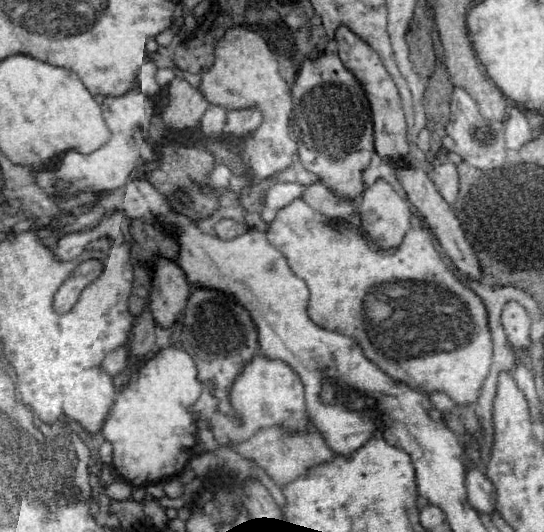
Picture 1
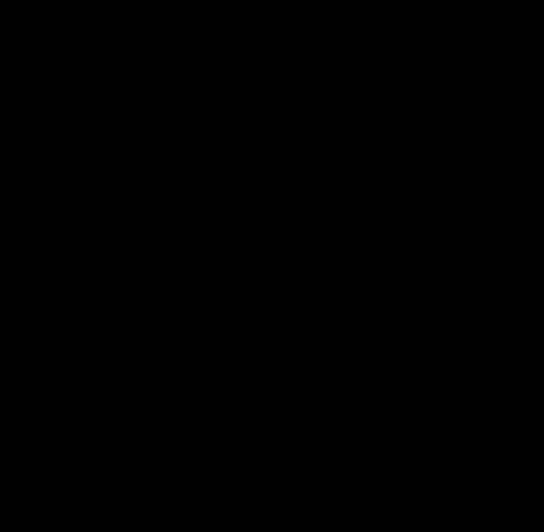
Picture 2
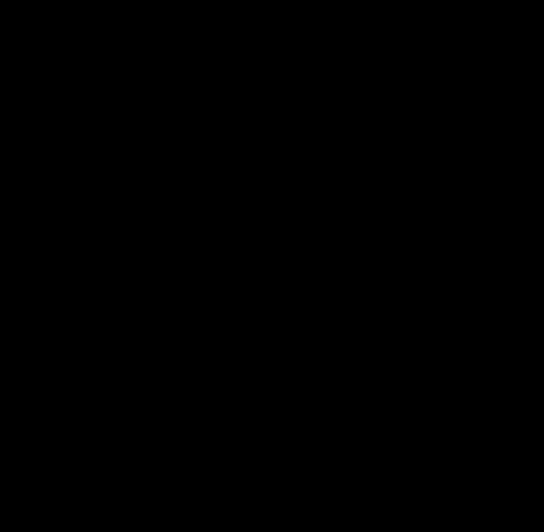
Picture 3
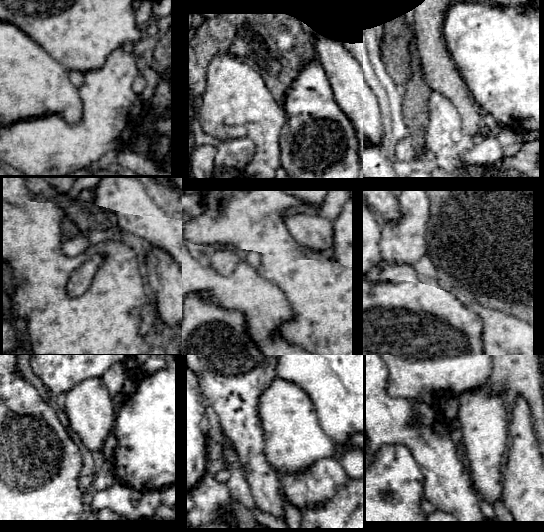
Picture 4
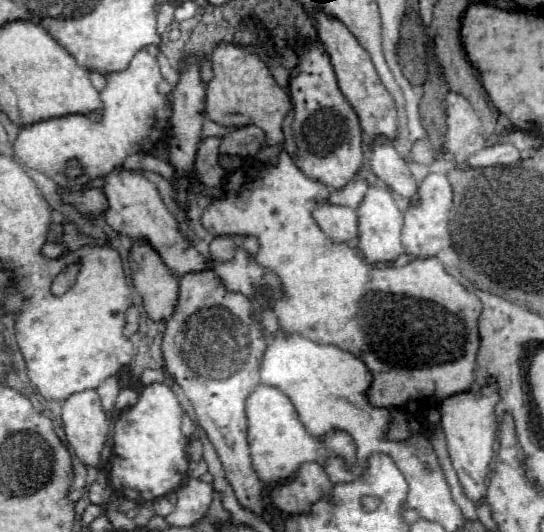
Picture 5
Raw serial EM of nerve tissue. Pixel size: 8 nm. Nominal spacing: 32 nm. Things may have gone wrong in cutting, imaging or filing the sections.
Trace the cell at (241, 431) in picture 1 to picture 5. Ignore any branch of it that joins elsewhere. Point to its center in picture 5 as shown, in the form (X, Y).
(279, 445)

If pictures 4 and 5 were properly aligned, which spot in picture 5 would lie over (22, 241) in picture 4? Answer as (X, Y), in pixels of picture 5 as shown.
(7, 241)

